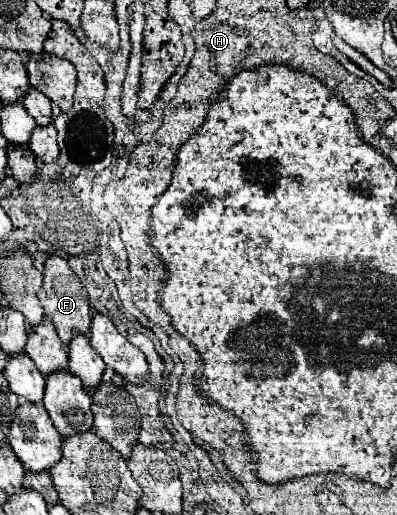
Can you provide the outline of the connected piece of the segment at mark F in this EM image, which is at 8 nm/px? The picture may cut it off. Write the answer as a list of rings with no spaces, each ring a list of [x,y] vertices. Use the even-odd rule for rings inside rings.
[[[49,256],[49,260],[45,262],[45,270],[43,270],[43,286],[39,290],[39,300],[41,300],[41,306],[45,310],[45,320],[49,320],[63,346],[69,344],[71,336],[73,336],[73,330],[81,332],[83,336],[89,336],[89,326],[91,326],[91,300],[87,296],[87,290],[83,286],[83,282],[77,278],[77,274],[71,270],[69,262],[61,256]]]

